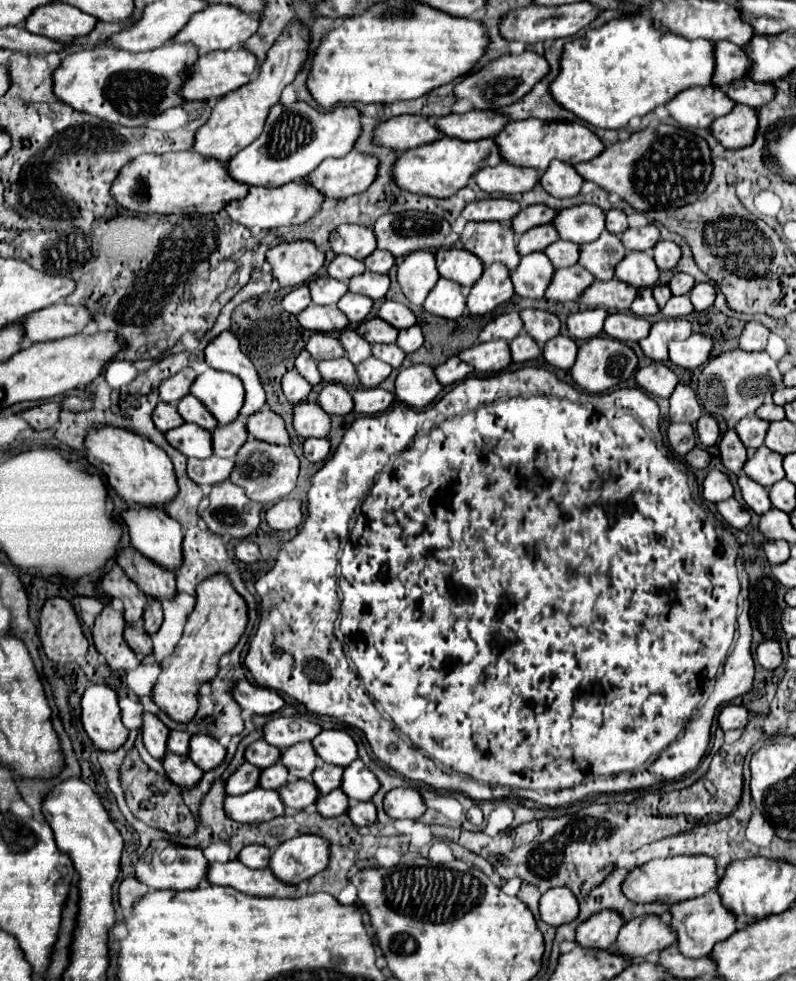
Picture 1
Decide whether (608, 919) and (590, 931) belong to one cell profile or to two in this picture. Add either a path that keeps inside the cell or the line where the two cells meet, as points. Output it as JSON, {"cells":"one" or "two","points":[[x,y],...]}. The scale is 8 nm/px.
{"cells":"one","points":[[596,923]]}

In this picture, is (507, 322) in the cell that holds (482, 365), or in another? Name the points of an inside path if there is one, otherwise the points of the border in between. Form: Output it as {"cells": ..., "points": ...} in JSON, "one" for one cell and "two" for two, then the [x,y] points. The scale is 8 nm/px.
{"cells":"two","points":[[477,341],[488,342],[496,339],[505,339],[507,342],[509,342]]}

